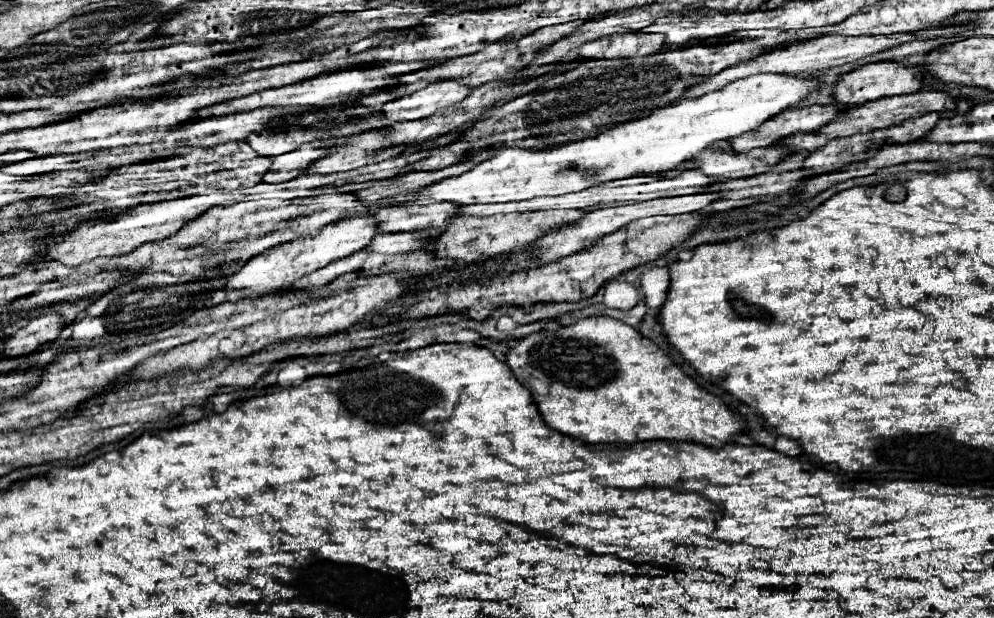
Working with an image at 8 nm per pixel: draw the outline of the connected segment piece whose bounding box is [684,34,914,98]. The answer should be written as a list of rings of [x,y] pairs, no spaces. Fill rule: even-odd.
[[[890,34],[890,36],[862,36],[862,38],[852,38],[852,36],[832,36],[832,38],[816,38],[816,40],[810,40],[810,42],[796,42],[796,44],[790,44],[786,48],[778,48],[778,50],[772,50],[772,52],[766,52],[766,54],[760,54],[758,58],[754,60],[748,60],[748,62],[740,62],[740,64],[734,64],[730,68],[724,68],[720,74],[716,74],[714,78],[708,78],[706,82],[702,82],[700,86],[692,86],[688,94],[684,94],[684,98],[698,98],[702,94],[708,94],[708,92],[714,92],[714,90],[720,90],[722,86],[738,80],[738,78],[746,78],[746,76],[752,76],[752,74],[760,74],[760,72],[772,72],[772,74],[804,74],[804,76],[812,76],[816,74],[816,70],[828,70],[828,68],[834,68],[834,66],[842,66],[842,64],[850,64],[850,62],[856,62],[860,58],[866,58],[866,56],[872,56],[872,54],[878,54],[878,52],[884,52],[888,48],[894,48],[894,46],[900,46],[900,44],[908,44],[910,38],[914,38],[914,34]]]

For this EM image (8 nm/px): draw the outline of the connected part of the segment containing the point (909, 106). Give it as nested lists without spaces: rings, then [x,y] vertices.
[[[918,90],[916,94],[908,94],[908,96],[892,96],[892,98],[880,98],[880,100],[872,100],[872,102],[866,102],[862,106],[850,106],[846,108],[836,120],[832,120],[828,126],[824,126],[820,132],[810,132],[810,134],[792,134],[788,138],[784,138],[780,144],[788,146],[792,152],[800,152],[800,150],[816,150],[820,146],[824,146],[828,140],[832,138],[838,138],[838,136],[852,136],[852,134],[858,134],[858,132],[870,132],[870,130],[876,130],[876,128],[886,128],[886,126],[892,126],[892,124],[900,124],[904,122],[906,118],[914,118],[914,116],[924,116],[928,112],[952,112],[956,110],[956,98],[950,96],[948,92],[942,92],[942,90]]]

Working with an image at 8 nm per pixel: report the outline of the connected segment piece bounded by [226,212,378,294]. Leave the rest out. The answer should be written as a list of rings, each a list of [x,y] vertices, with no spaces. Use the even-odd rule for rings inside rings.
[[[360,212],[360,214],[340,218],[336,222],[330,222],[326,226],[322,226],[312,236],[306,236],[306,238],[302,236],[302,238],[296,238],[292,242],[272,246],[272,248],[264,250],[262,254],[250,258],[236,274],[232,274],[228,278],[226,288],[250,288],[256,294],[278,292],[280,288],[284,288],[288,284],[294,284],[302,276],[326,266],[328,262],[350,256],[350,254],[366,248],[376,232],[378,232],[376,216],[370,214],[370,212]]]

